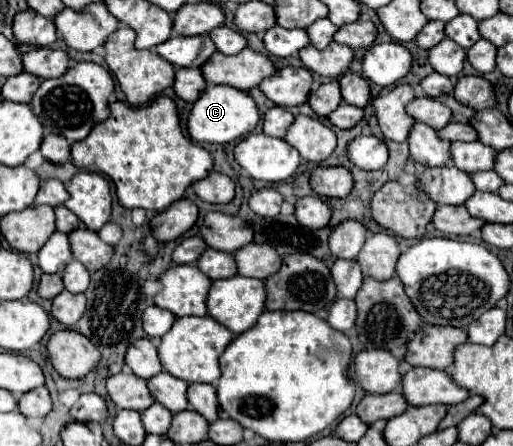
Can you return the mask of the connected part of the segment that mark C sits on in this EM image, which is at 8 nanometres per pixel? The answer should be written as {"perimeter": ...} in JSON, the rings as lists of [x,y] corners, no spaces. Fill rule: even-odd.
{"perimeter":[[[209,85],[205,93],[195,101],[189,115],[189,135],[197,143],[231,143],[249,135],[259,123],[259,109],[253,97],[245,91],[227,85]]]}

